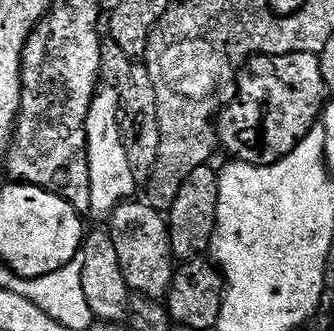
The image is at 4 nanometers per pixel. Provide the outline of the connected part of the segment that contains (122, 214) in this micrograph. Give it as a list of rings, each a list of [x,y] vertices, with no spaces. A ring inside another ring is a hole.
[[[146,200],[123,202],[111,212],[109,232],[117,249],[125,283],[132,294],[156,299],[166,298],[175,278],[177,258],[171,250],[171,227],[168,218],[149,205]]]

